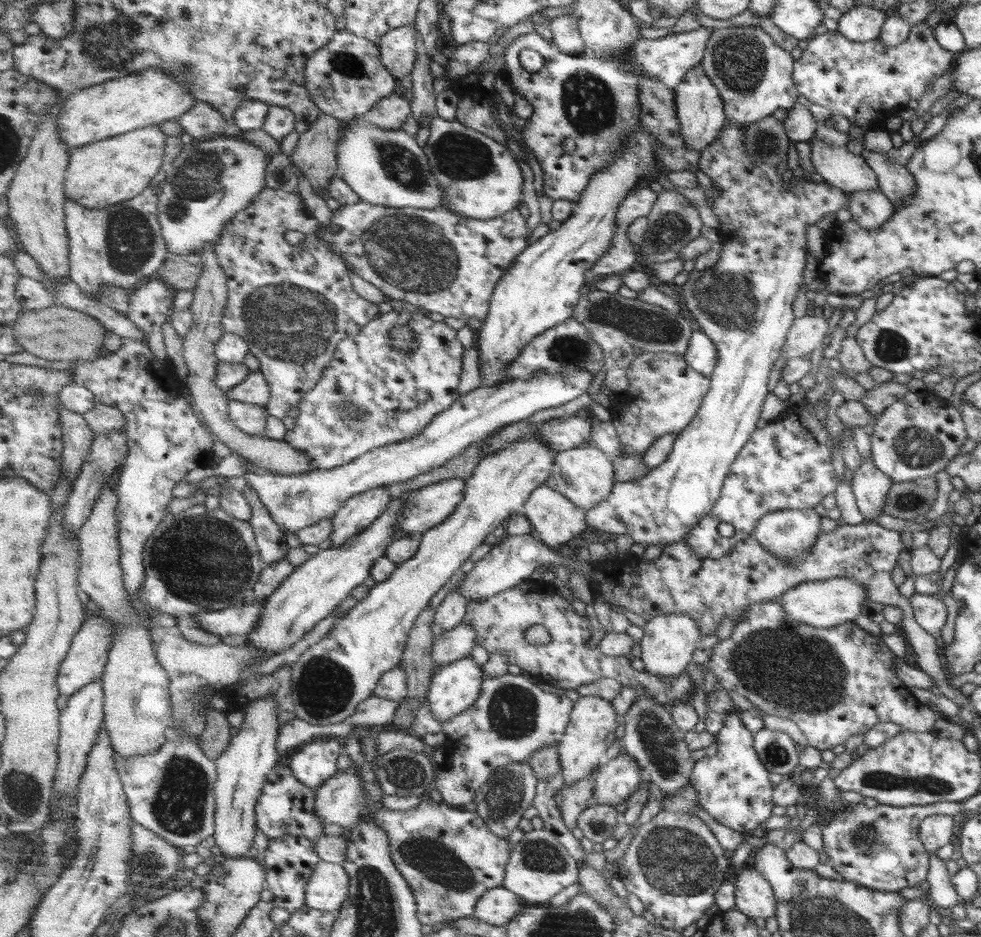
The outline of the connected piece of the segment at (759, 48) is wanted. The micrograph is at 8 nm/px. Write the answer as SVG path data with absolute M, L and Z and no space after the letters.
M750 25L714 29L714 34L707 42L703 61L699 65L703 67L706 77L719 90L727 122L746 126L773 115L776 110L788 110L794 107L798 96L800 96L792 78L794 62L791 52L777 46L771 36L760 27Z

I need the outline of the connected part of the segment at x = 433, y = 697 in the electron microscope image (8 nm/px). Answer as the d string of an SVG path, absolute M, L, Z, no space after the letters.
M470 656L437 669L428 696L429 711L450 722L479 701L485 670Z

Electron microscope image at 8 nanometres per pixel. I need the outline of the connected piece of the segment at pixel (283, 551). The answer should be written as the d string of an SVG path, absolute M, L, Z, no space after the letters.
M248 483L248 490L244 491L244 494L254 507L254 519L251 524L256 532L264 564L270 567L287 560L288 552L293 545L290 537L276 524L274 516L251 484Z

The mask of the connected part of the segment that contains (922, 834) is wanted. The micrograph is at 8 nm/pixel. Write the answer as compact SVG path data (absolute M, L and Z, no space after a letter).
M930 815L924 818L918 829L919 839L930 852L935 852L941 846L950 844L954 836L954 819L948 815Z

